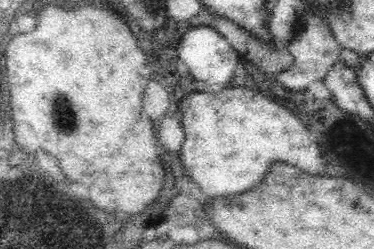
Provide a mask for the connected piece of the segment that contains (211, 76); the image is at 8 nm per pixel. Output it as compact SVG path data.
M195 21L192 27L182 33L177 45L178 59L187 66L187 74L191 75L192 79L222 88L230 84L236 63L238 63L236 59L238 51L216 29L212 29L210 25L200 25Z

